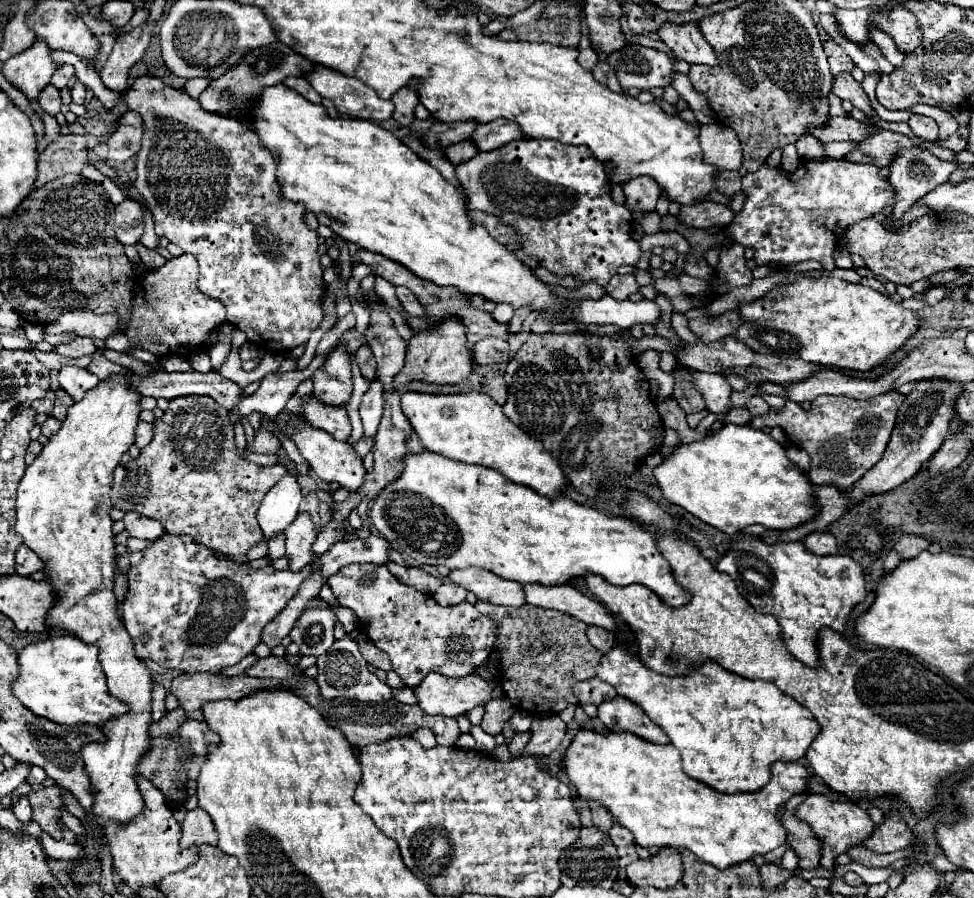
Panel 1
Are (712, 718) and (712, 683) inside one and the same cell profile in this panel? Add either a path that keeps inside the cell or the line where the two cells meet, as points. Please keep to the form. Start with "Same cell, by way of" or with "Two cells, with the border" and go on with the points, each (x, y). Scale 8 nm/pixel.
Same cell, by way of (708, 700)

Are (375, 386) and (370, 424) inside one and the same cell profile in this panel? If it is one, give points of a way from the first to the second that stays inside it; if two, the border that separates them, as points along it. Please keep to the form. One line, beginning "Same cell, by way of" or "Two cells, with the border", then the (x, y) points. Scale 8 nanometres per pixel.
Same cell, by way of (373, 414)

